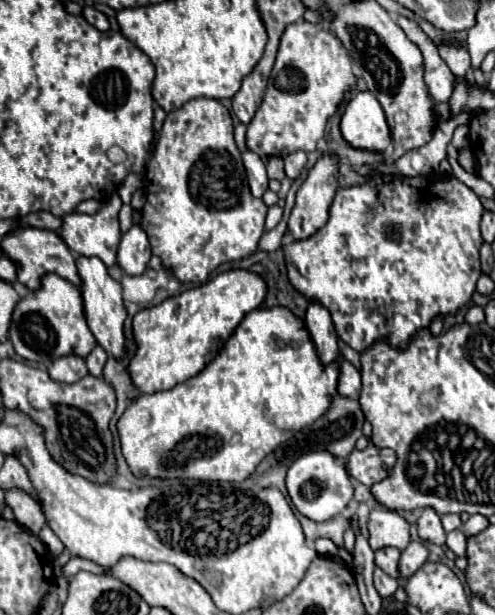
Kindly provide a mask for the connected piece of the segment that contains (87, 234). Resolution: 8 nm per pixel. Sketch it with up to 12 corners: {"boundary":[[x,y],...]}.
{"boundary":[[121,198],[67,214],[61,238],[77,256],[117,262]]}

